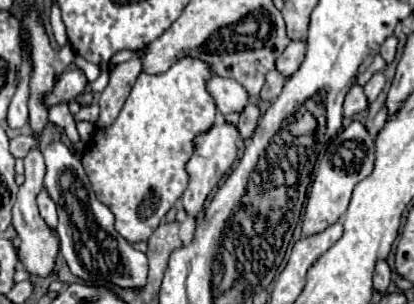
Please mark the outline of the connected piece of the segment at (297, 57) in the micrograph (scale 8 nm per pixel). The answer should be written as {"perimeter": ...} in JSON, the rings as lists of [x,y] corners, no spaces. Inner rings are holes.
{"perimeter":[[[291,41],[285,47],[283,55],[277,59],[277,69],[285,77],[291,77],[291,73],[295,73],[295,69],[299,69],[299,65],[303,63],[303,57],[305,57],[305,47],[307,47],[305,41]]]}

